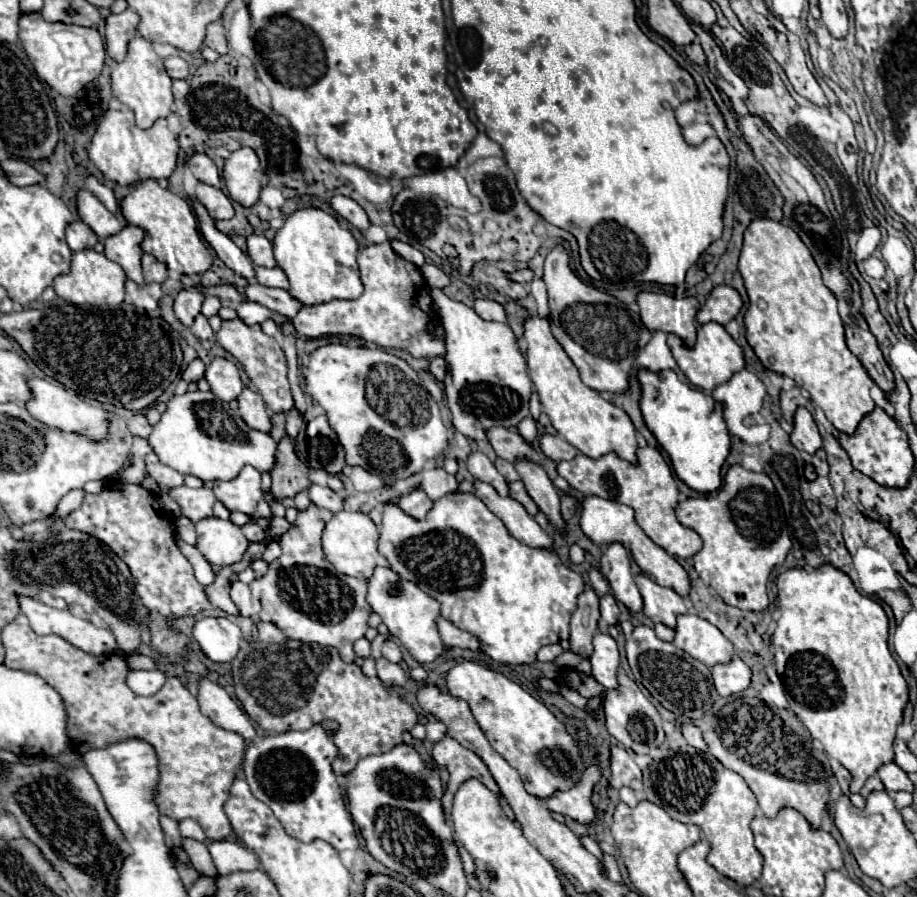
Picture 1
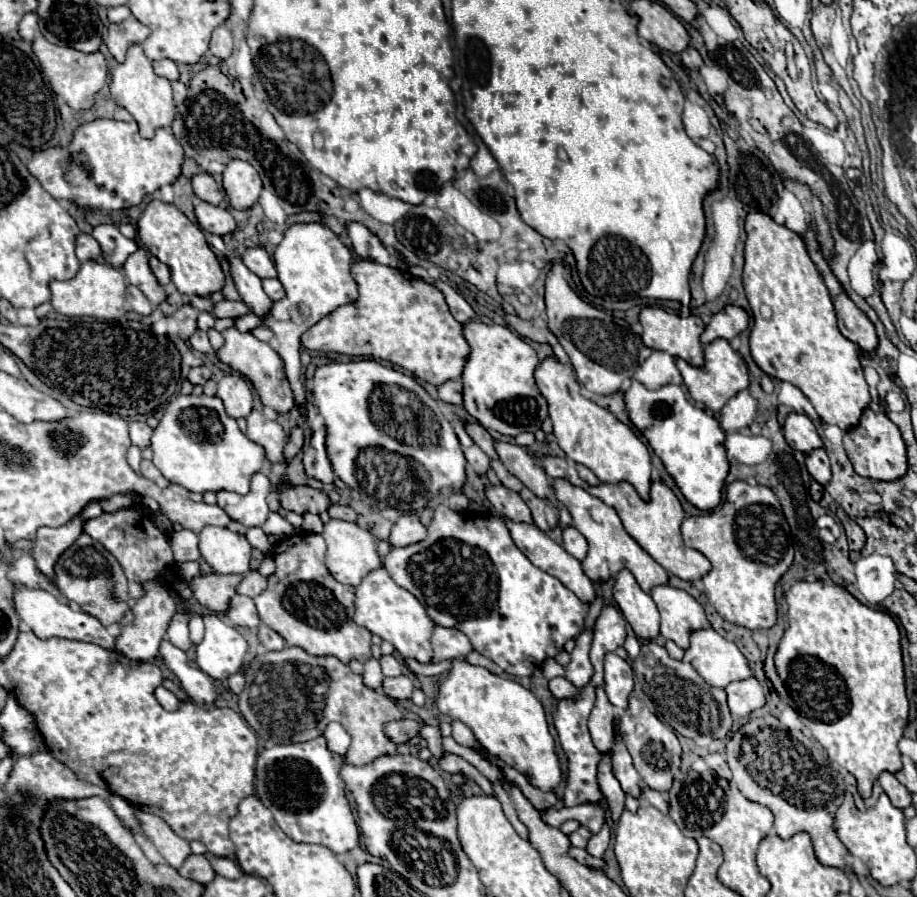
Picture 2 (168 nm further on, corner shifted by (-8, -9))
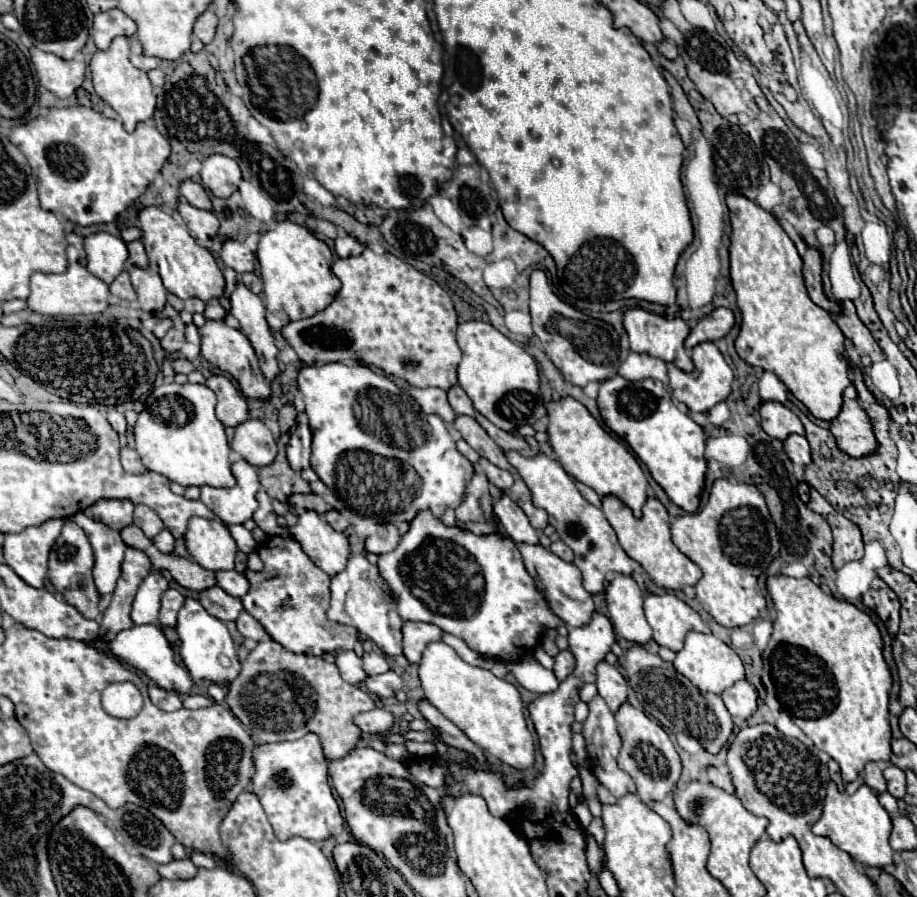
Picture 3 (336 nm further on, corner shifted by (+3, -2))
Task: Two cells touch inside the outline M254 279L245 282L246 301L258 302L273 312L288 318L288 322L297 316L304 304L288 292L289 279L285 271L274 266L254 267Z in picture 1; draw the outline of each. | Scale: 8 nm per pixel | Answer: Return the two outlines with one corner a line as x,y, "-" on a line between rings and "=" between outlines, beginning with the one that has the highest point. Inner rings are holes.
264,266
254,267
255,276
254,279
259,282
262,286
271,288
282,288
288,290
290,287
289,279
285,271
274,266
274,268
265,268
=
256,279
245,282
246,301
258,302
273,312
288,318
288,322
297,316
304,304
291,296
288,290
262,286

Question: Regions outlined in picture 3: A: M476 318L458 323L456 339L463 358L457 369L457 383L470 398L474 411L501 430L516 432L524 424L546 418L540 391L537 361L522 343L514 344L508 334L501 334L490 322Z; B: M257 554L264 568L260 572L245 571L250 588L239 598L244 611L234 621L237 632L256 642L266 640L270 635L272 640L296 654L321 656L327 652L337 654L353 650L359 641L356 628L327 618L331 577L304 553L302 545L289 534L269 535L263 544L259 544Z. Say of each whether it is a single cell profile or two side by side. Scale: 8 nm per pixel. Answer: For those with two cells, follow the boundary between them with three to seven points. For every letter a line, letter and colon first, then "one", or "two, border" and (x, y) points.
A: one
B: two, border (244, 611), (247, 611), (268, 634)

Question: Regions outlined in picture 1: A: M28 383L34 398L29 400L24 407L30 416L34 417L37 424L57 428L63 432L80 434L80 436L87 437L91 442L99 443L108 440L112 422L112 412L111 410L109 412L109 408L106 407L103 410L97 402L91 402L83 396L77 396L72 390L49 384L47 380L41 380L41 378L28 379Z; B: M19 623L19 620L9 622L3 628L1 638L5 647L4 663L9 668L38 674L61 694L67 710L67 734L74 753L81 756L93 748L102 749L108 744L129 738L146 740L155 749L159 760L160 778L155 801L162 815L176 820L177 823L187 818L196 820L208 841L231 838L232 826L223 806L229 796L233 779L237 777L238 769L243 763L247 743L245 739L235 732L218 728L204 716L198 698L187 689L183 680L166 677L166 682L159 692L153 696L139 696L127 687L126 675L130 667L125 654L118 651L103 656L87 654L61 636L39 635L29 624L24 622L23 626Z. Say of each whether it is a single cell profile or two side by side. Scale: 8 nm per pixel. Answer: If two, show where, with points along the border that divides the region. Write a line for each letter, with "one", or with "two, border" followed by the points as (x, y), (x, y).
A: one
B: one

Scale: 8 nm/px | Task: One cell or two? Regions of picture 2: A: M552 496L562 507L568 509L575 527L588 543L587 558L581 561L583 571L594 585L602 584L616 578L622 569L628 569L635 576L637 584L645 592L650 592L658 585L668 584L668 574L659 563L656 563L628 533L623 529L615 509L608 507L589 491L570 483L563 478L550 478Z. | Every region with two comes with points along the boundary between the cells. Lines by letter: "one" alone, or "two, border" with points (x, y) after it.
A: one

